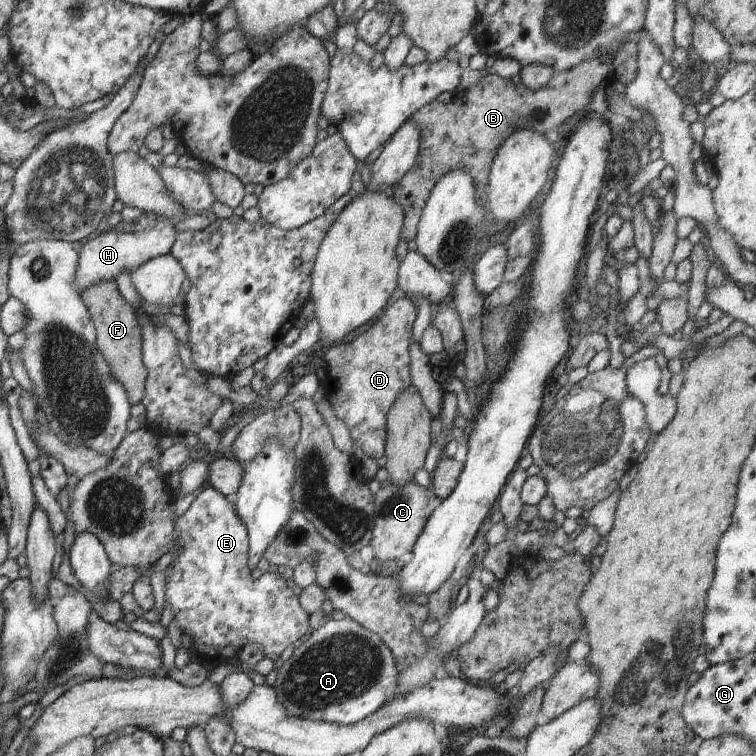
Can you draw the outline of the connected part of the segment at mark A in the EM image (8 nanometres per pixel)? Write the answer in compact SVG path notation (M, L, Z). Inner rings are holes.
M349 617L330 620L319 630L305 636L286 660L278 664L278 678L273 685L278 704L296 718L312 722L330 722L330 724L350 725L377 712L396 695L399 672L388 646L370 630L354 622Z

